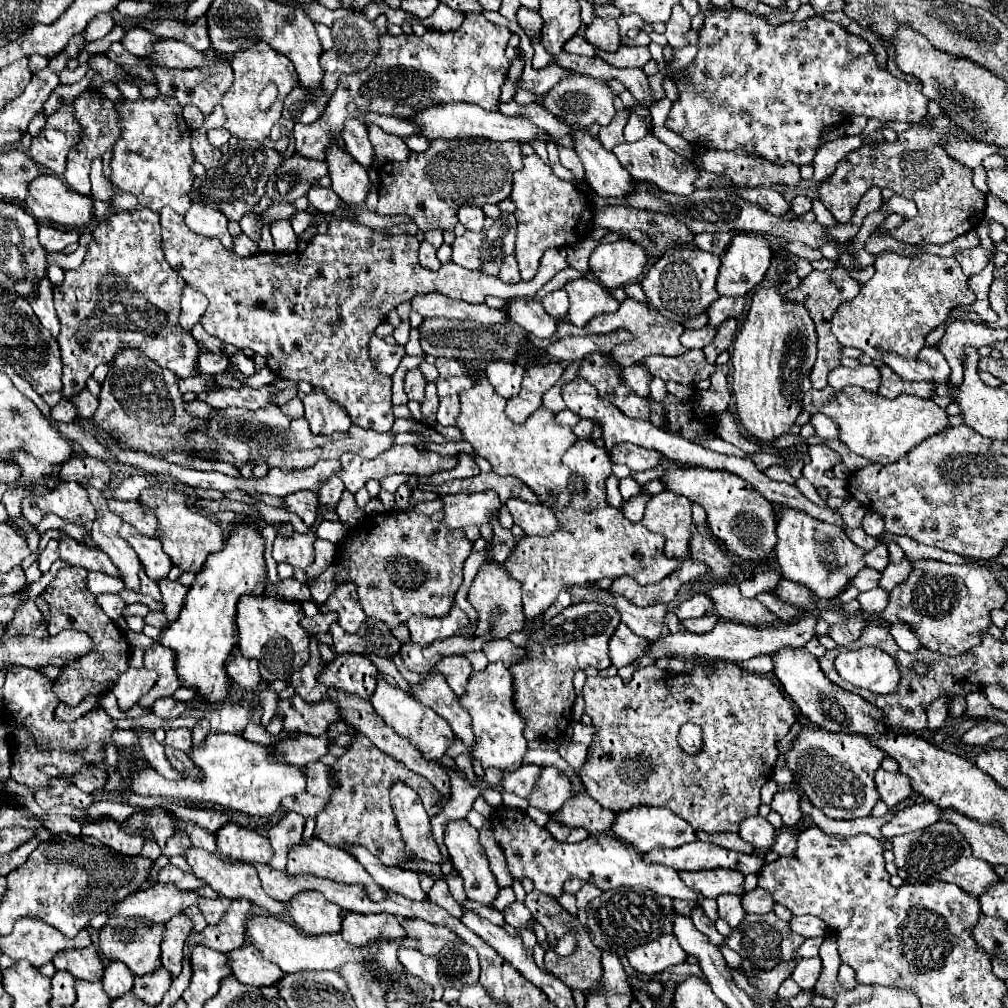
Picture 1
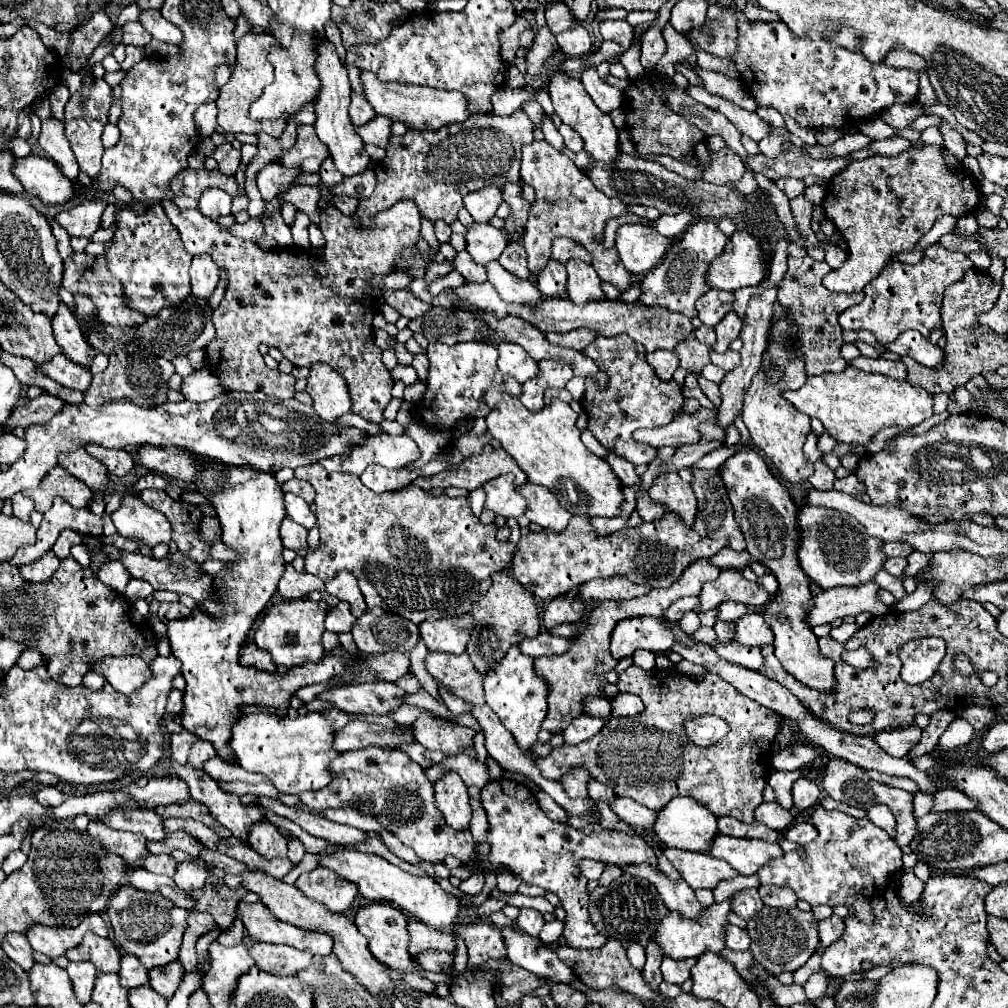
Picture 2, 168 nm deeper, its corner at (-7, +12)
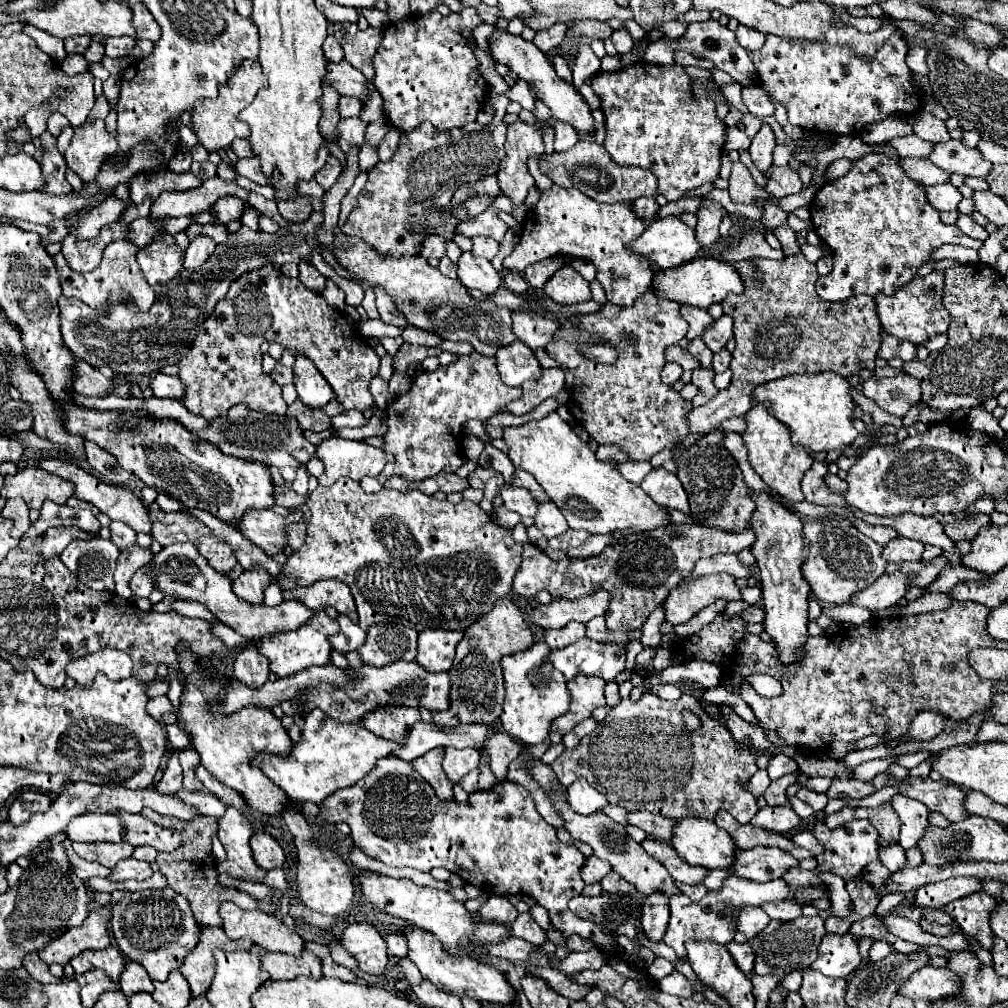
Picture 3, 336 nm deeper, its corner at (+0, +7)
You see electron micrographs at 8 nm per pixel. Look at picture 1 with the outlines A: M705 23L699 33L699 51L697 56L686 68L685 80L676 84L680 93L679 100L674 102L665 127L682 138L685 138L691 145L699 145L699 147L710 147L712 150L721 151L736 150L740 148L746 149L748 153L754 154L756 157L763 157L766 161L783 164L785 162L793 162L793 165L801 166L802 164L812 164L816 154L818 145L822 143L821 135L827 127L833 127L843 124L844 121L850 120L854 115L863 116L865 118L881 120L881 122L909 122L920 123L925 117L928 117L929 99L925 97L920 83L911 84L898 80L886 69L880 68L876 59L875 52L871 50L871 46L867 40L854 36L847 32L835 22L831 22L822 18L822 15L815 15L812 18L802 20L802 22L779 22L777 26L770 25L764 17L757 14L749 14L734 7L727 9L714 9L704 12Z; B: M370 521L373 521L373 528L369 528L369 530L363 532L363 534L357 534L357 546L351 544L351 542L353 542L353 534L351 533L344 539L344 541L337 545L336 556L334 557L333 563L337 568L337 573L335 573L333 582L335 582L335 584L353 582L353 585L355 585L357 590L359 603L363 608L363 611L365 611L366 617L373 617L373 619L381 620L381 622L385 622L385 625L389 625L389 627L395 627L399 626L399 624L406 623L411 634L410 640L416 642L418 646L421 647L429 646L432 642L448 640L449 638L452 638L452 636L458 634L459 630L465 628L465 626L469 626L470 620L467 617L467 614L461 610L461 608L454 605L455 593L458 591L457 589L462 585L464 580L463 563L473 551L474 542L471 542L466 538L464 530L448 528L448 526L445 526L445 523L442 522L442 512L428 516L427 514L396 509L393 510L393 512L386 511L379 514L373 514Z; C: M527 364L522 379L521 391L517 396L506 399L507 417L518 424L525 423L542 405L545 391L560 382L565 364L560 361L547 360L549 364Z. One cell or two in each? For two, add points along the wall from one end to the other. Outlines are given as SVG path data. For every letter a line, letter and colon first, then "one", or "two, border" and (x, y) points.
A: one
B: two, border (453, 604), (449, 611), (440, 617), (413, 615), (405, 622)
C: one

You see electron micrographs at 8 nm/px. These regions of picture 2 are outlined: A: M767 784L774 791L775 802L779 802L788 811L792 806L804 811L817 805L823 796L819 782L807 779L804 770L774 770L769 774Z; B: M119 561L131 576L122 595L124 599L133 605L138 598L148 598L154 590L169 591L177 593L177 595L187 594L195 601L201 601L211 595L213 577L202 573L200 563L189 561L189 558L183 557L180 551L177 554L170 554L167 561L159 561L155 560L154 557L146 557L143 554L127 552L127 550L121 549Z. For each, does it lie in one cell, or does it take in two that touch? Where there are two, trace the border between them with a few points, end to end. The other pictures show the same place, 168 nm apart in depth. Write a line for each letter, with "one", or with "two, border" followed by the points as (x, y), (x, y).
A: two, border (804, 776), (801, 776), (791, 786), (790, 793), (793, 805)
B: two, border (130, 577), (143, 579), (154, 589)

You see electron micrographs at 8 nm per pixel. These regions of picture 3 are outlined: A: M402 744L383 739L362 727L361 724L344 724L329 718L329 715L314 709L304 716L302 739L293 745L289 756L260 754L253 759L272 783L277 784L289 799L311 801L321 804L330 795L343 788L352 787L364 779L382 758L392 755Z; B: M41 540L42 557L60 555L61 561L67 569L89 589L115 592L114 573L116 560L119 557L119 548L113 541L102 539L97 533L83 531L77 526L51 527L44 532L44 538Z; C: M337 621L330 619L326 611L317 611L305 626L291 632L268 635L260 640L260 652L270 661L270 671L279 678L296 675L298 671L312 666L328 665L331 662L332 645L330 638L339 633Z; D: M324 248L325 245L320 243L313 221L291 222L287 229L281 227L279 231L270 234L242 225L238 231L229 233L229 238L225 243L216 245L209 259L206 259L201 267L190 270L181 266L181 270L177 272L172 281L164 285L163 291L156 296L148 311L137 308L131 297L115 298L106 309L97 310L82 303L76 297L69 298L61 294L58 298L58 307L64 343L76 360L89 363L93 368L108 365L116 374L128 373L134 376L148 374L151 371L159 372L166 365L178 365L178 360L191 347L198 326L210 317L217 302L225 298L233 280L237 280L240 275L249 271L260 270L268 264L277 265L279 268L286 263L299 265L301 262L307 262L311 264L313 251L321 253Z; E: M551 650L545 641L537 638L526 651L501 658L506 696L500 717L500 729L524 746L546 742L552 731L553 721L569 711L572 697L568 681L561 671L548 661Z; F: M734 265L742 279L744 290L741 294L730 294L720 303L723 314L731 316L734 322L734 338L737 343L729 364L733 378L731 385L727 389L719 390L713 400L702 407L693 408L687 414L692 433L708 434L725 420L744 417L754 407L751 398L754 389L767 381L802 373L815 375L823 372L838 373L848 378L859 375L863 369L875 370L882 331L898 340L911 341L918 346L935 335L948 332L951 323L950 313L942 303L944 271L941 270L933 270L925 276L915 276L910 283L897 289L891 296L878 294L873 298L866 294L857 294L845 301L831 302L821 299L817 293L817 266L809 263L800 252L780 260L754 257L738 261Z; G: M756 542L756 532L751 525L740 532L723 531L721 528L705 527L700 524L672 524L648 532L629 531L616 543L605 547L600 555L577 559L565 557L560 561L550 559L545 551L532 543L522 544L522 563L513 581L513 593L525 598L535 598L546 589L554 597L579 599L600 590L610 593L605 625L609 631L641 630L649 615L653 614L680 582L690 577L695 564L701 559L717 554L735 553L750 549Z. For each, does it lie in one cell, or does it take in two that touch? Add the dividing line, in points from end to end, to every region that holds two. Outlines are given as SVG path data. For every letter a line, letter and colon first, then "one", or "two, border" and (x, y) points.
A: one
B: two, border (98, 536), (89, 540), (73, 540), (60, 554)
C: one
D: one
E: one
F: two, border (874, 297), (876, 315), (882, 330)
G: one

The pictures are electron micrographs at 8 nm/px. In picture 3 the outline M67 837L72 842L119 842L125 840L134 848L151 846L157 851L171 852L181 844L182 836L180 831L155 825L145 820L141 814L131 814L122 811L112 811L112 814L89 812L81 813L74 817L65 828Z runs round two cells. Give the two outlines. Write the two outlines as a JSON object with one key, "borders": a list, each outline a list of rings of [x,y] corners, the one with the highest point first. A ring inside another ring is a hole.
{"borders":[[[[100,812],[81,813],[65,828],[72,842],[119,842],[124,840],[123,827],[114,814]]],[[[112,811],[122,823],[124,840],[134,848],[151,846],[157,851],[171,852],[181,844],[180,831],[155,825],[145,820],[141,814]]]]}

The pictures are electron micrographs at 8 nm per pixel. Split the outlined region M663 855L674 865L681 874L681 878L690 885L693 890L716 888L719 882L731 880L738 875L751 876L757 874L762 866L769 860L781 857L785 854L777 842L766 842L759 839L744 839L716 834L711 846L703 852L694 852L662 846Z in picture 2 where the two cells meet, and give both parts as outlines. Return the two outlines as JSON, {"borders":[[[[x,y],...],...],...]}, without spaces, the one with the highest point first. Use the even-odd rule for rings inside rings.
{"borders":[[[[721,833],[716,834],[711,846],[703,853],[728,862],[734,870],[738,870],[739,875],[745,876],[757,874],[769,860],[785,854],[777,842],[736,838]]],[[[662,846],[663,855],[674,865],[681,878],[693,890],[716,888],[719,882],[731,880],[739,875],[719,858],[712,858],[708,853],[681,850]]]]}

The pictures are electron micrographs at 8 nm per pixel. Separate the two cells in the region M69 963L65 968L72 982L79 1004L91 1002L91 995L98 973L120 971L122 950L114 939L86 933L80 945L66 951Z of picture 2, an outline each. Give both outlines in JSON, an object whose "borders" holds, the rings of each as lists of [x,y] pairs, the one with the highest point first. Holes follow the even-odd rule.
{"borders":[[[[86,933],[80,945],[66,951],[69,961],[92,962],[98,973],[117,973],[120,971],[122,950],[114,939]]],[[[69,961],[65,970],[72,982],[77,1002],[82,1005],[91,1002],[96,975],[98,975],[98,971],[92,962]]]]}

